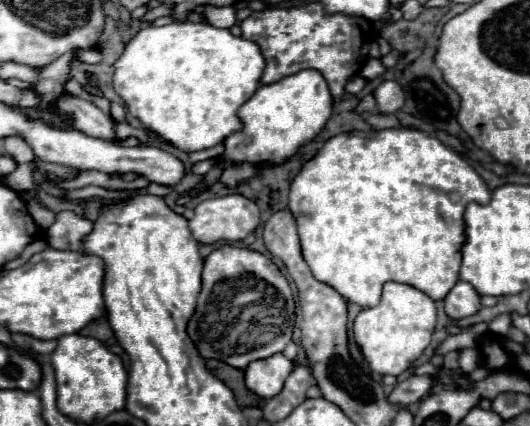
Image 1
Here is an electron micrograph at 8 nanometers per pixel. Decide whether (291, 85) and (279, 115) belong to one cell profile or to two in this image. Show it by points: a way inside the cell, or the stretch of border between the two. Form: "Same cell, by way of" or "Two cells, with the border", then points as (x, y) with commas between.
Same cell, by way of (271, 110)

